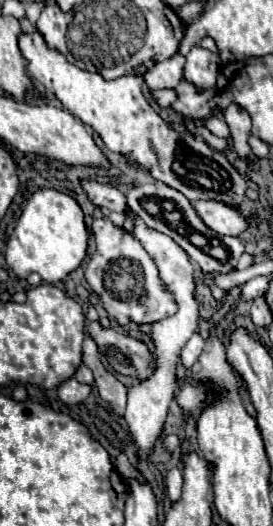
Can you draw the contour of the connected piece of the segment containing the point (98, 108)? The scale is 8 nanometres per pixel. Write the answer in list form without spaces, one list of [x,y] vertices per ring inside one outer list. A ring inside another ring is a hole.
[[[21,32],[19,50],[21,50],[21,56],[27,60],[29,74],[33,78],[37,78],[49,92],[53,92],[73,116],[77,116],[83,124],[93,128],[111,152],[125,156],[125,160],[129,164],[133,164],[139,170],[149,172],[157,182],[163,182],[163,184],[179,190],[191,202],[193,200],[217,200],[231,208],[245,210],[247,182],[243,180],[243,176],[229,164],[225,154],[211,150],[203,140],[195,140],[195,136],[191,136],[187,132],[179,132],[179,130],[171,128],[145,100],[145,96],[141,92],[143,76],[123,76],[117,80],[103,80],[99,74],[93,74],[93,72],[87,72],[87,70],[81,70],[81,68],[69,64],[63,54],[59,54],[57,50],[53,50],[45,44],[45,40],[39,32],[31,32],[31,34]]]

